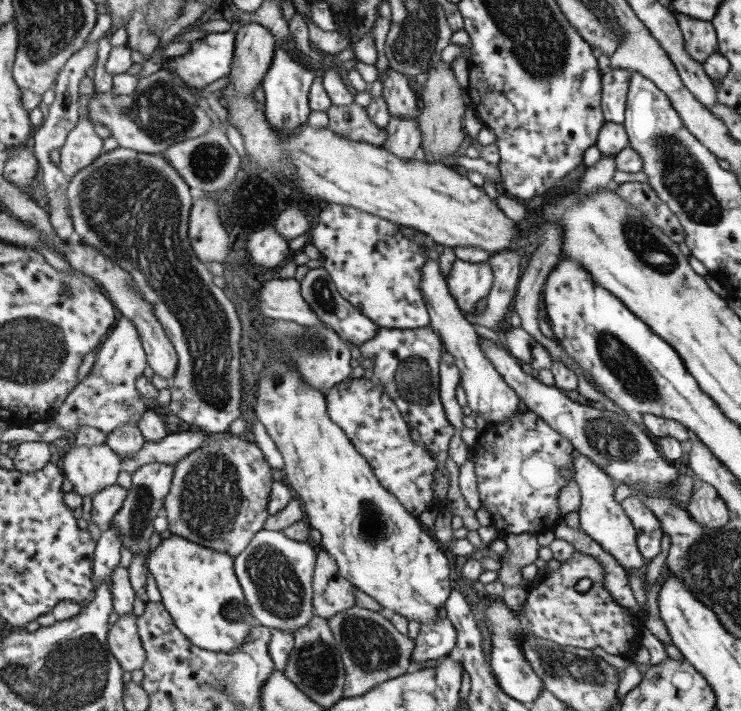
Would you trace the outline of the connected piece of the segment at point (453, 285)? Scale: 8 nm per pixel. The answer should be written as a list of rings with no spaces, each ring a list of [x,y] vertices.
[[[457,259],[449,272],[448,287],[463,313],[475,316],[475,307],[490,296],[495,271],[489,261],[468,263]]]

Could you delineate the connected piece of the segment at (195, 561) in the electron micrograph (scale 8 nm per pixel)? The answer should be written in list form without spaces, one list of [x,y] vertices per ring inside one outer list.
[[[172,534],[148,556],[148,570],[155,578],[163,604],[183,634],[200,648],[235,651],[250,640],[250,631],[257,624],[235,573],[234,560],[227,552],[206,548]]]

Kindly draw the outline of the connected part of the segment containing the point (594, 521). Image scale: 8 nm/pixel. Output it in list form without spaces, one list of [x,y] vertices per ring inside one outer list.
[[[580,454],[574,459],[574,463],[576,468],[574,479],[577,481],[582,494],[582,505],[579,510],[580,527],[602,548],[605,548],[629,573],[632,570],[644,570],[647,561],[638,548],[637,530],[633,525],[633,520],[615,498],[617,482],[587,455]]]

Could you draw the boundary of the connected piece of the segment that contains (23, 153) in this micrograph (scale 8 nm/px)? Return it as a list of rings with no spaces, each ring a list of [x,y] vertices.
[[[31,147],[17,149],[16,154],[10,157],[5,164],[4,176],[15,186],[29,186],[36,180],[40,165]]]

